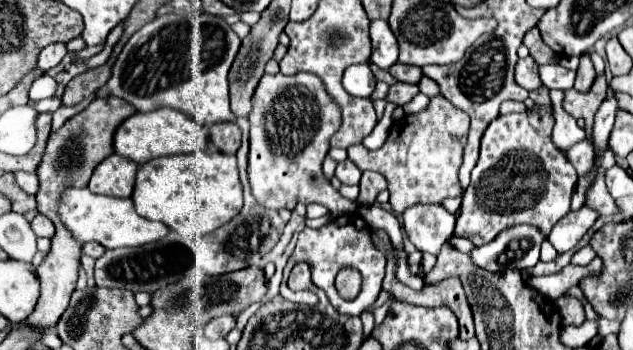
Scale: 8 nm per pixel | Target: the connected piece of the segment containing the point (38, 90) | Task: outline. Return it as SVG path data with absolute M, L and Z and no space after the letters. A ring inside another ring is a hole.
M40 75L32 87L30 87L30 99L32 101L38 101L38 99L46 99L46 97L52 97L56 91L56 81L50 77L50 75Z

